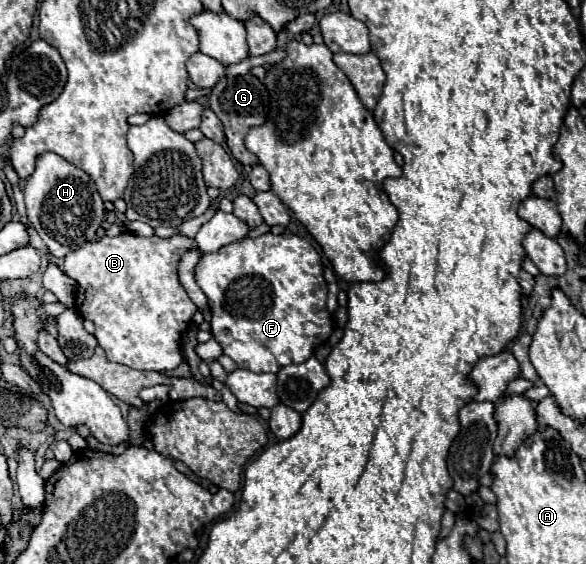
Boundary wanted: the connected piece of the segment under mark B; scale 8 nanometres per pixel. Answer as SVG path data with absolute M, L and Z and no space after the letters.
M121 232L115 238L103 236L97 242L87 242L65 256L65 274L77 282L75 310L95 324L95 338L111 362L119 362L135 370L157 372L167 372L181 364L183 352L179 340L191 324L191 316L197 312L197 306L177 278L177 262L189 248L197 248L195 240L179 234L171 238L143 238L131 232Z

